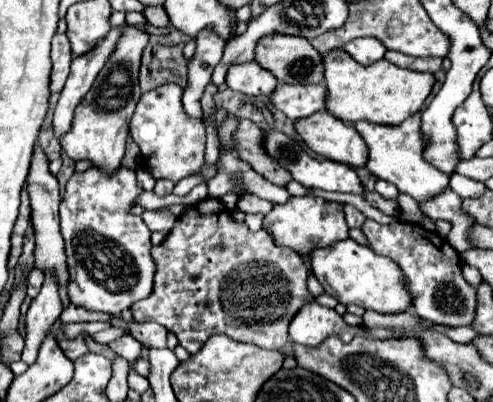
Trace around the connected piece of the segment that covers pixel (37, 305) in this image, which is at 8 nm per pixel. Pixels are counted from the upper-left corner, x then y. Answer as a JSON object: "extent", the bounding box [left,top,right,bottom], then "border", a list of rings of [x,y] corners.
{"extent":[22,274,62,364],"border":[[[46,274],[44,286],[40,294],[32,300],[26,312],[26,336],[24,336],[24,350],[22,362],[34,364],[40,344],[44,342],[50,326],[60,318],[62,302],[58,296],[58,286],[52,274]]]}

